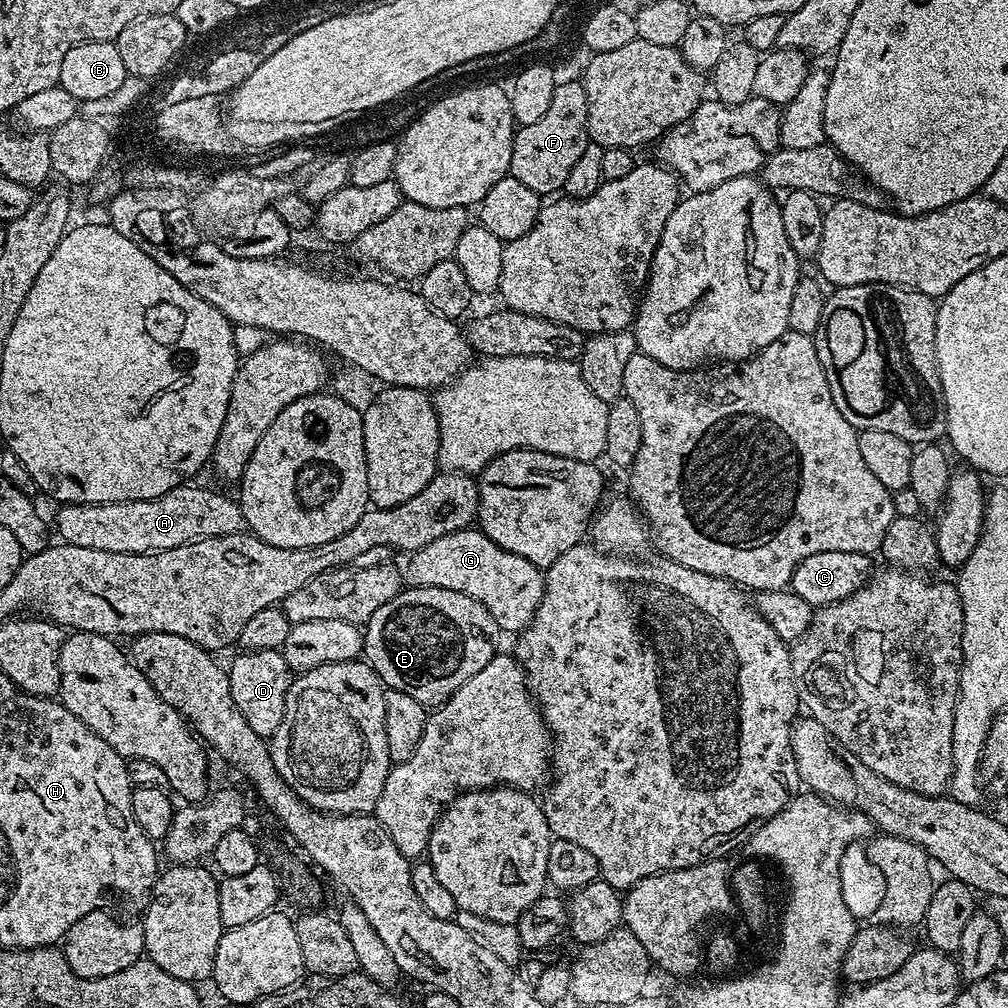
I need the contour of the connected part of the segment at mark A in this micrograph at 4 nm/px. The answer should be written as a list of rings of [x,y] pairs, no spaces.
[[[195,483],[179,484],[174,490],[149,500],[127,500],[113,504],[60,504],[54,520],[54,532],[65,544],[86,546],[86,550],[110,550],[118,554],[142,554],[174,550],[174,546],[189,544],[195,540],[218,538],[219,536],[239,536],[248,527],[239,503],[220,492],[208,488],[195,488]]]

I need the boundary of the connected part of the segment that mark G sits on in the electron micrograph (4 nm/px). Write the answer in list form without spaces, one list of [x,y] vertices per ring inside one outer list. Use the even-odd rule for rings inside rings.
[[[469,526],[450,534],[442,534],[442,538],[434,538],[434,542],[426,542],[426,546],[411,553],[405,560],[408,561],[402,564],[402,580],[407,587],[441,588],[442,590],[465,592],[470,598],[482,602],[482,606],[486,606],[486,610],[490,610],[497,629],[501,633],[519,634],[523,632],[525,626],[534,618],[544,597],[544,572],[542,569],[518,554],[510,554],[510,550],[502,550],[502,546],[490,542],[490,538],[486,538],[486,534],[476,526]]]

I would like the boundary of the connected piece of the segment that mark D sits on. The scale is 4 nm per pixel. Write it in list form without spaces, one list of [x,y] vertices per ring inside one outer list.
[[[241,651],[239,655],[240,657],[232,665],[227,665],[226,668],[228,681],[230,682],[230,694],[234,694],[234,703],[238,705],[238,710],[242,710],[242,718],[246,718],[247,724],[250,725],[250,730],[254,730],[254,734],[270,738],[278,730],[278,726],[282,726],[282,714],[286,714],[286,694],[292,685],[293,673],[288,667],[283,651]]]

